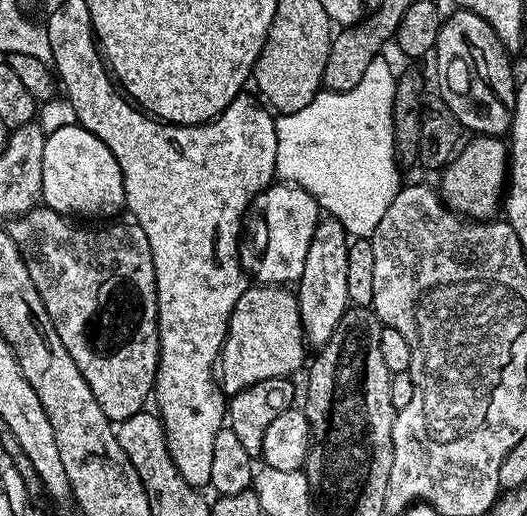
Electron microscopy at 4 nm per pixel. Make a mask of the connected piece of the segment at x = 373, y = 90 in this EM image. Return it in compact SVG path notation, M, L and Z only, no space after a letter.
M380 54L373 58L373 62L369 62L369 70L365 70L361 82L357 82L353 90L321 90L313 98L313 102L305 106L305 110L280 115L275 121L276 177L305 189L328 217L341 222L351 238L369 238L375 233L381 218L385 218L385 210L389 210L389 202L393 202L401 187L401 168L395 154L393 126L393 94L397 76L394 71L391 73L391 64L385 57L386 55Z

